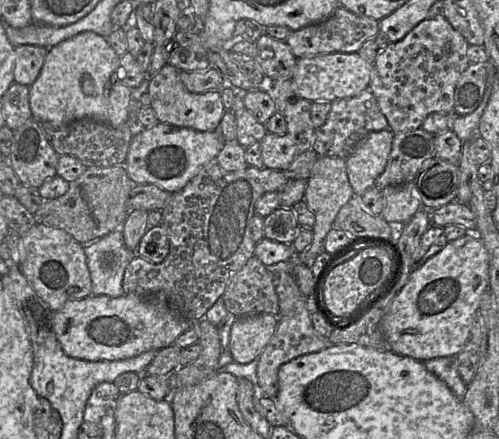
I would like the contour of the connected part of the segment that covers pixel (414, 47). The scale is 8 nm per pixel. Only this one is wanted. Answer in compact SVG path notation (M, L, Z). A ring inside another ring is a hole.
M435 16L434 18L425 19L421 21L416 27L414 27L403 39L397 42L390 42L385 50L379 54L373 63L373 69L371 73L369 88L372 91L382 113L385 115L388 121L388 128L394 133L412 131L421 128L423 121L426 117L433 112L441 112L448 115L454 114L454 91L458 79L461 74L469 66L470 61L467 55L469 43L463 37L463 35L455 30L452 25L444 16Z

